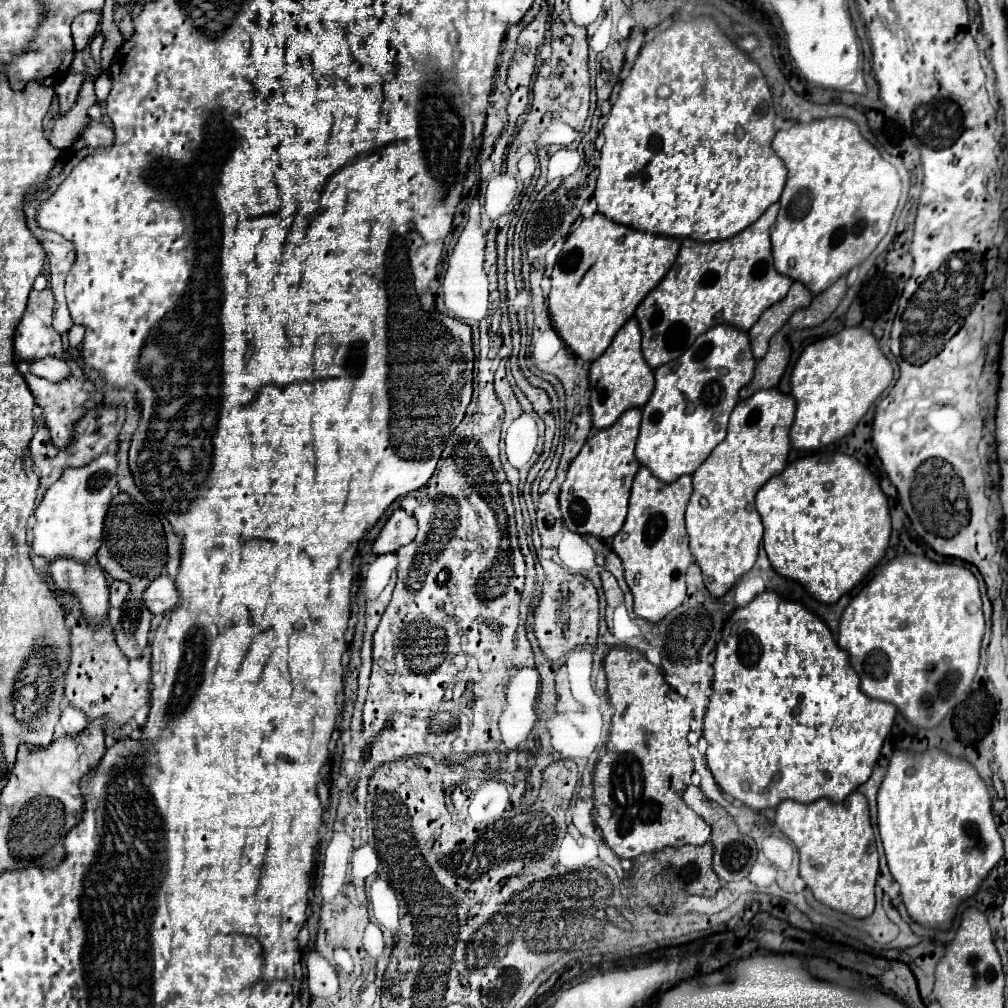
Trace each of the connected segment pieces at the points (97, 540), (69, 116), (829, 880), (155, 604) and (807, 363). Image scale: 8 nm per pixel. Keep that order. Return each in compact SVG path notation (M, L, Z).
M104 450L98 458L84 466L64 468L58 482L46 490L34 512L34 554L48 558L48 562L58 556L68 556L82 564L94 560L102 544L104 518L112 502L112 490L116 486L116 468L118 458L114 450Z
M84 80L82 88L78 92L76 104L54 122L54 128L50 134L50 144L58 150L68 148L80 136L80 130L88 124L88 108L96 102L98 100L94 94L94 80Z
M852 792L842 804L830 804L826 798L812 804L798 804L784 800L776 808L776 826L796 844L800 852L800 876L812 890L814 898L832 910L844 912L854 918L866 918L874 912L874 882L878 876L878 850L868 816L868 802L864 794Z
M158 576L144 592L144 602L152 614L162 614L172 610L180 594L172 576Z
M844 328L840 334L818 340L810 344L798 358L792 376L790 376L790 386L792 386L792 398L796 400L796 418L792 422L790 430L790 442L796 450L818 450L822 446L828 446L844 436L848 436L860 418L868 412L868 408L874 404L874 400L888 388L892 382L894 370L888 358L880 352L878 340L872 336L872 332L864 328Z

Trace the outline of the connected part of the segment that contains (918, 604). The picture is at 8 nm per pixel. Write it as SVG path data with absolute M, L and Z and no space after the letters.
M904 554L904 556L896 556L892 562L884 564L882 568L878 568L874 572L872 580L862 588L862 592L856 598L852 598L852 602L848 604L848 608L844 610L842 620L840 620L838 646L848 652L850 666L860 676L860 688L862 688L864 694L868 694L874 700L884 700L884 702L894 704L898 708L898 712L912 726L918 726L918 728L936 728L944 720L944 716L950 710L954 710L960 702L964 702L964 698L968 696L970 684L972 684L972 680L976 676L976 670L978 670L978 664L980 664L982 636L984 636L984 614L982 614L982 600L980 600L980 588L978 588L976 576L968 568L960 568L960 566L954 566L954 564L936 564L936 562L928 560L926 556Z

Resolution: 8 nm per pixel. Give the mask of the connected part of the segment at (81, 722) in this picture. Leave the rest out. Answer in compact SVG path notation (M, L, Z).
M64 708L64 714L60 716L60 732L64 736L78 736L80 732L84 732L88 726L88 720L84 718L84 714L80 714L80 710L76 708Z

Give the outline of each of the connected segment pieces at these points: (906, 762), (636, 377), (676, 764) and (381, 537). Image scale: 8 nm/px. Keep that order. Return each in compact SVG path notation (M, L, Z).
M928 750L924 754L892 754L878 790L878 830L890 874L900 884L902 902L916 924L950 930L956 908L978 892L982 880L1002 860L1004 844L990 806L986 784L978 776L976 768L966 760L952 758L942 750Z
M636 318L628 320L614 336L608 350L590 366L590 412L596 430L612 426L622 412L642 408L654 390L654 370L646 364L640 350L640 328Z
M612 648L604 658L604 670L608 676L608 696L610 704L614 706L614 716L610 722L606 752L596 762L592 776L592 818L602 830L604 842L618 858L628 860L646 852L662 850L666 846L680 848L684 844L704 844L710 838L710 826L682 800L682 792L690 786L690 776L694 772L690 744L686 738L692 722L692 706L666 684L662 670L650 664L638 650Z
M402 508L394 510L392 516L388 518L388 522L384 524L382 532L378 534L372 552L374 554L388 554L388 552L396 552L400 546L406 546L414 540L416 536L416 518L406 514Z

